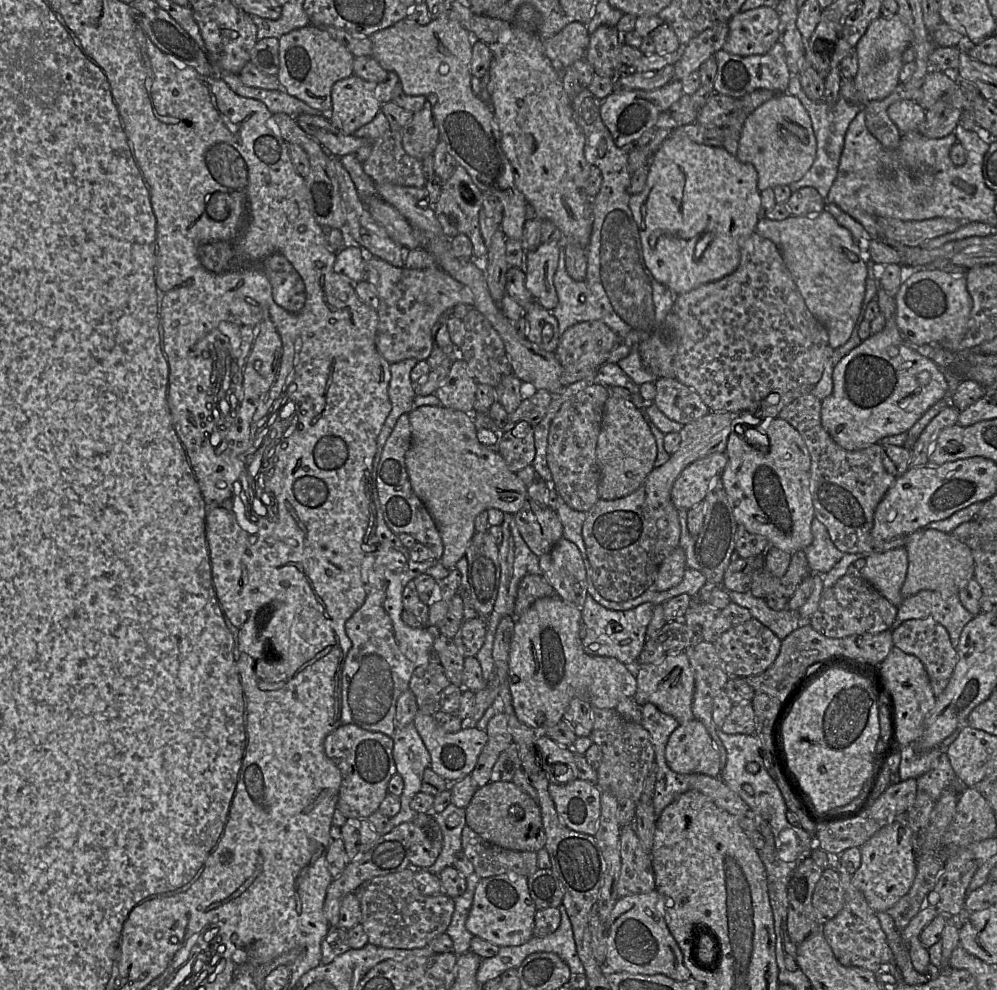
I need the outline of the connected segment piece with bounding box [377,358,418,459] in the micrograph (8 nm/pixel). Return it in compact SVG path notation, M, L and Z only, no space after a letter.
M409 358L390 364L391 378L388 395L392 408L378 436L377 459L380 459L384 445L398 418L413 410L413 401L417 394L416 385L410 378L410 372L417 362L418 360Z

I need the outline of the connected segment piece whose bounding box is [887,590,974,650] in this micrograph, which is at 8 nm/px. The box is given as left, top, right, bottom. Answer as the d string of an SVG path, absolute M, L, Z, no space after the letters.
M921 590L904 598L897 607L896 619L887 630L892 632L910 619L933 618L947 629L956 650L964 626L974 618L962 605L958 594L941 594L932 590Z

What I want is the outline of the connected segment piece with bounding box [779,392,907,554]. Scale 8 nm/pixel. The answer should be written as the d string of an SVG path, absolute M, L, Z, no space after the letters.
M811 392L805 393L786 405L779 417L792 425L803 438L811 458L810 491L815 517L827 528L835 546L843 553L881 553L904 547L907 535L891 540L878 540L872 534L874 512L896 477L886 471L882 462L881 443L872 444L857 451L848 451L839 446L824 429L821 423L821 401Z

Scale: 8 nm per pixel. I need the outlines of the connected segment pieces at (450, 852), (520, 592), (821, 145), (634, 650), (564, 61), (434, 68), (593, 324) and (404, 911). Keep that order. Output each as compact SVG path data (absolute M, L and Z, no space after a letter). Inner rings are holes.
M450 803L442 812L432 814L440 826L443 836L443 844L435 863L424 870L439 874L444 868L453 865L455 854L462 850L461 833L466 826L465 813L465 809L458 808L453 803ZM452 813L457 813L460 816L459 824L455 828L449 828L446 823L446 819Z
M525 575L518 585L514 610L511 615L513 621L515 622L537 599L554 595L556 595L554 588L542 575Z
M799 74L791 75L787 93L797 97L807 110L816 137L815 160L808 172L800 180L789 185L790 189L792 192L795 192L802 187L813 187L821 194L824 199L826 199L838 174L846 132L851 122L854 120L858 112L864 108L864 106L851 104L847 102L842 96L834 105L829 105L824 100L813 101L809 99L803 91Z
M587 594L585 602L580 608L585 630L582 640L584 652L592 656L614 657L635 670L636 661L646 641L646 630L652 619L654 606L650 602L645 602L629 610L610 610L597 603ZM610 622L618 623L622 630L614 632Z
M571 22L561 31L543 40L546 56L559 68L565 69L585 57L589 34L585 24Z
M451 10L439 18L421 26L409 19L403 19L393 26L380 30L370 37L372 57L388 72L395 72L406 95L425 96L435 94L437 103L433 106L433 115L438 127L440 140L443 141L456 161L471 177L473 183L484 194L496 196L503 206L500 228L509 239L521 241L523 236L526 199L514 183L513 168L501 149L501 133L495 122L490 105L475 95L471 88L470 63L472 58L472 35L454 19Z
M600 321L579 322L560 334L556 357L562 366L560 382L563 386L581 380L592 380L597 370L607 363L610 352L623 340Z
M411 868L372 878L355 893L360 901L361 924L368 943L383 948L427 947L433 939L447 931L455 908L454 899L446 894L423 895L416 886Z

